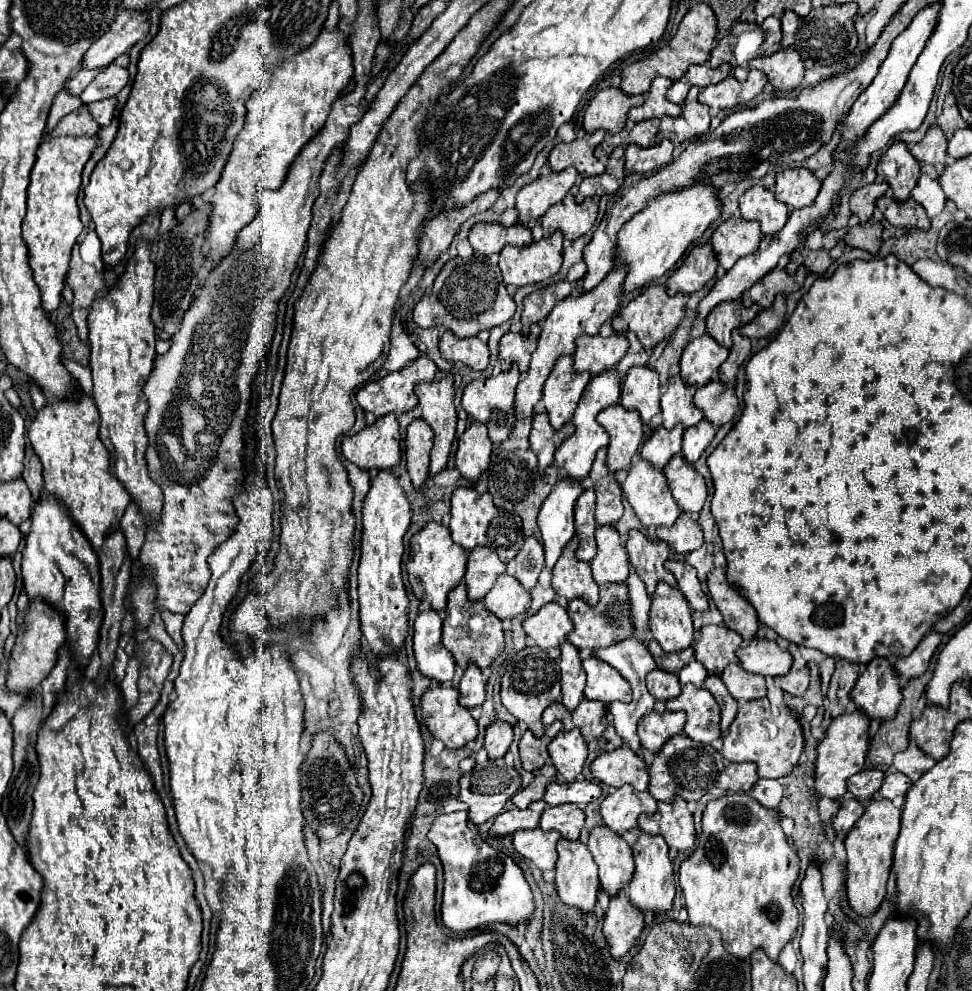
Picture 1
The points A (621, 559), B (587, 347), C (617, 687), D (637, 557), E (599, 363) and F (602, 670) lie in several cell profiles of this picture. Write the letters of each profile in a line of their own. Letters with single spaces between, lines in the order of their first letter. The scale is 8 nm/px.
A
B E
C F
D

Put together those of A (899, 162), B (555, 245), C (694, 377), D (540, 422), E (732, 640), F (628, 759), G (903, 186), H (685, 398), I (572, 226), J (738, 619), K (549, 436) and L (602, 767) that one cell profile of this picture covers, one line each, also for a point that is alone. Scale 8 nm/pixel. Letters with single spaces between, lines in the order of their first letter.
A G
B
C
D K
E
F L
H
I
J

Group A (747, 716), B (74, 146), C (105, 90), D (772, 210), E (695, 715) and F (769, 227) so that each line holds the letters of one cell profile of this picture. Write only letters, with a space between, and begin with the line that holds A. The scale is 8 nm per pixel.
A
B
C
D F
E

